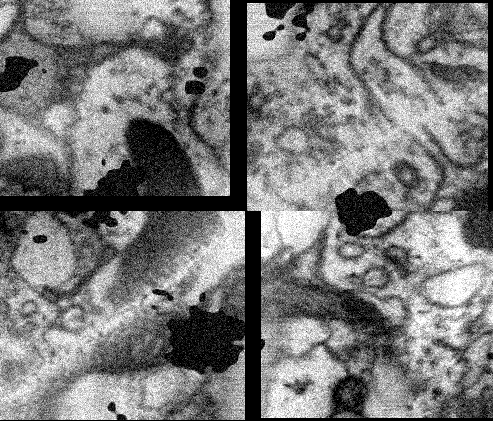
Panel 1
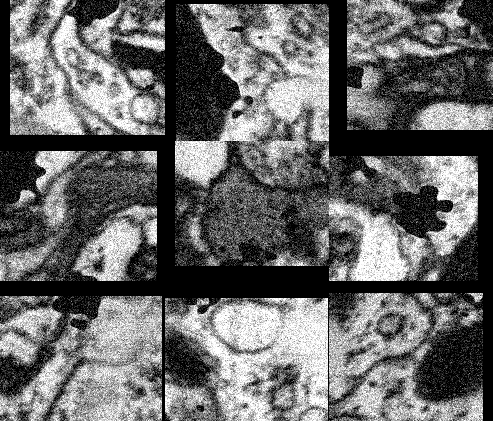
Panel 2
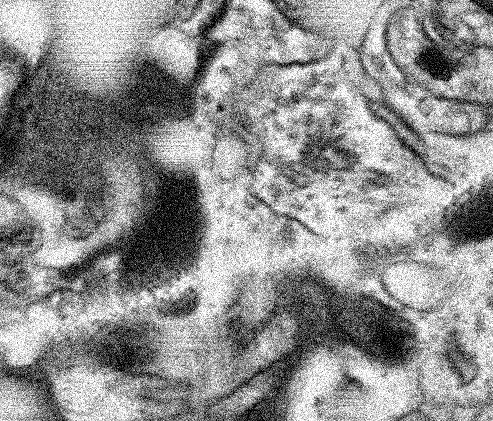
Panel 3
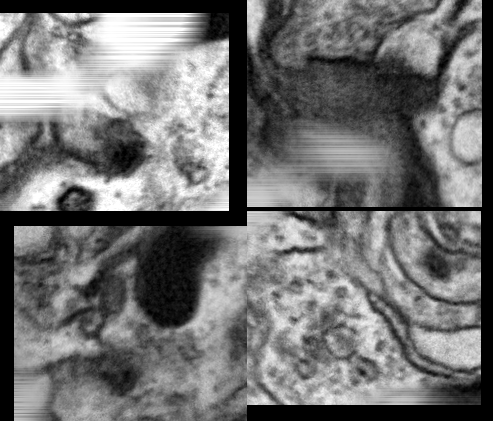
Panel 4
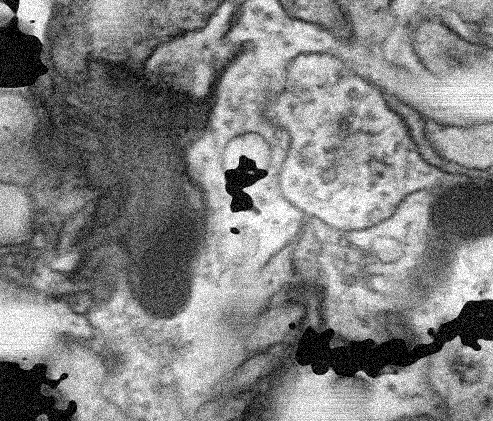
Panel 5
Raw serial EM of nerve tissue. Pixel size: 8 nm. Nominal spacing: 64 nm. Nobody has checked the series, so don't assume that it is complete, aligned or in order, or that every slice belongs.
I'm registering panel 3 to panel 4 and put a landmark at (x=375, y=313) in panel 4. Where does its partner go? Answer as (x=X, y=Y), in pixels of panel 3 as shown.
(x=377, y=123)

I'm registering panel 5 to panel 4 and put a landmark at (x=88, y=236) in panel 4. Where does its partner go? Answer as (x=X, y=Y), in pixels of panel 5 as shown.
(x=68, y=223)

